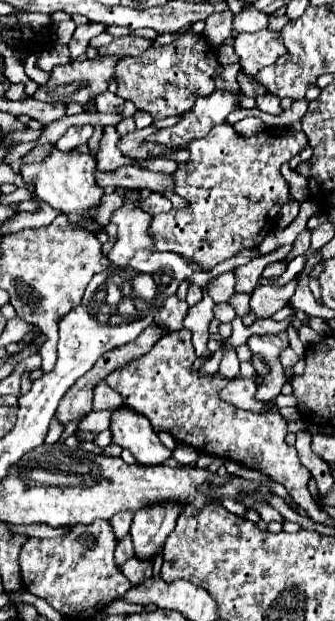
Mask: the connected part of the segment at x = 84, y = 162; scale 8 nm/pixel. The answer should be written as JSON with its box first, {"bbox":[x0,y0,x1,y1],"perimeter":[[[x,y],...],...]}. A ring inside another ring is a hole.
{"bbox":[20,147,104,213],"perimeter":[[[52,147],[50,155],[44,161],[22,165],[20,175],[24,177],[26,183],[34,185],[36,197],[40,197],[41,201],[46,201],[62,213],[86,211],[94,205],[94,201],[98,203],[100,197],[104,195],[104,189],[100,189],[94,181],[94,167],[96,167],[94,157],[84,155],[78,149],[64,153],[64,151],[58,151],[56,147]],[[56,193],[58,193],[58,197],[56,197]]]}

